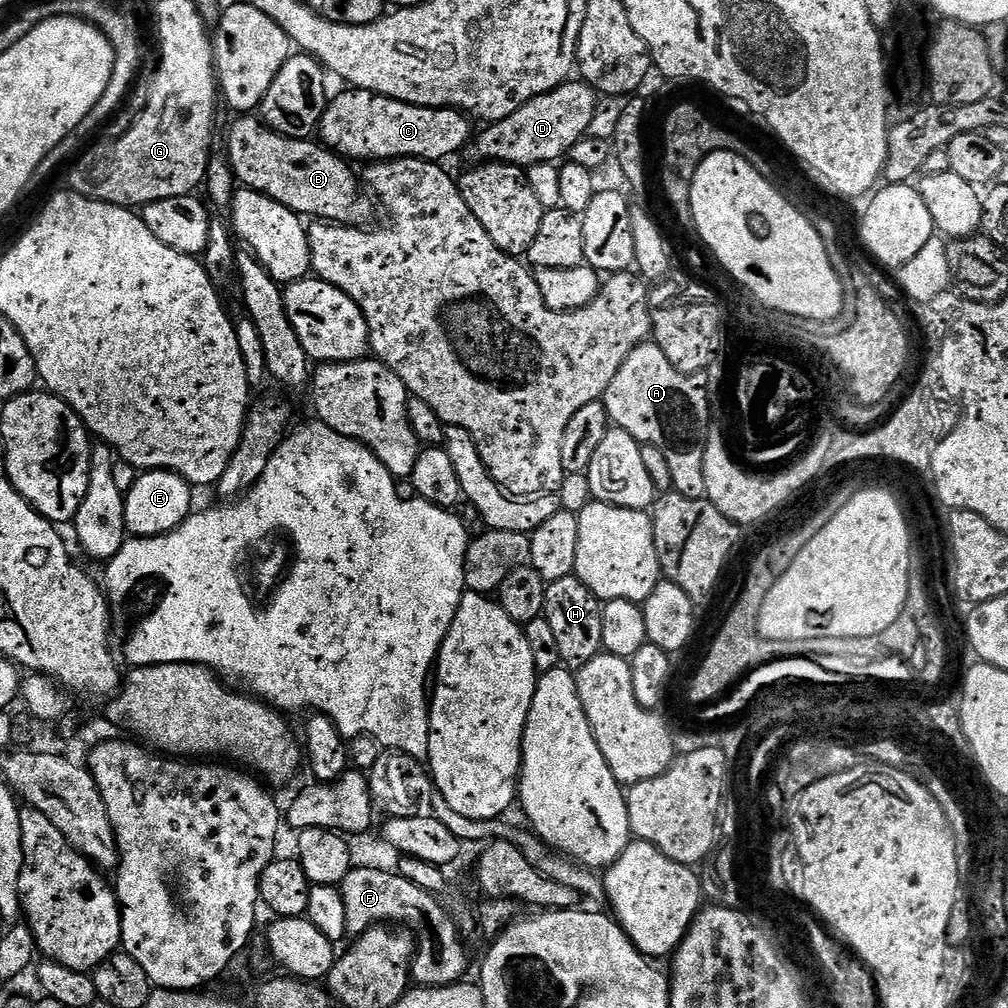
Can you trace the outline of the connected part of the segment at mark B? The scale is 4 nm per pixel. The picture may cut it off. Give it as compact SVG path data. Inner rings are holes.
M244 114L228 128L226 155L232 173L243 187L274 198L274 202L286 206L301 218L349 226L369 223L373 201L360 193L360 184L348 169L349 161L315 139L286 138L273 132L255 115Z

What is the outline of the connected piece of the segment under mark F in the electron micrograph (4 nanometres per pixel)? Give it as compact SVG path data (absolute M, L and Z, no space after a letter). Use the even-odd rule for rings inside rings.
M353 868L346 874L346 878L338 886L342 894L342 902L346 902L346 930L348 936L355 938L361 936L367 928L377 926L403 926L414 937L416 942L416 955L412 958L411 979L417 985L426 988L441 988L451 984L461 983L468 972L468 952L464 949L462 933L456 927L451 911L447 912L442 905L436 904L437 897L433 893L422 890L422 886L414 886L406 878L402 878L399 871L386 873L381 870Z

